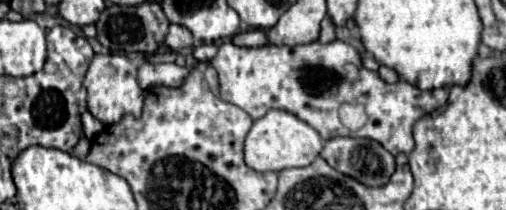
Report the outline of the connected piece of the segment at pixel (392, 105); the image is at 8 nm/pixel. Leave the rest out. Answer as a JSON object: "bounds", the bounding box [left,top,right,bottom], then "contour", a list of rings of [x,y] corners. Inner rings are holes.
{"bounds":[210,42,448,156],"contour":[[[226,42],[218,48],[218,54],[210,60],[210,64],[216,68],[218,78],[220,78],[220,96],[222,100],[228,100],[240,108],[244,108],[254,120],[258,120],[260,116],[264,116],[264,112],[268,112],[270,108],[278,108],[278,110],[286,110],[296,114],[300,120],[304,120],[308,126],[312,126],[316,132],[320,132],[322,140],[330,140],[332,136],[352,136],[352,138],[372,138],[376,142],[380,142],[384,148],[388,148],[388,152],[392,152],[394,156],[404,152],[410,154],[414,148],[414,138],[412,138],[412,126],[418,118],[436,112],[438,108],[442,108],[448,100],[448,90],[446,88],[436,88],[436,90],[420,90],[412,84],[408,84],[406,80],[398,80],[396,84],[386,84],[380,80],[378,72],[370,72],[362,66],[360,62],[360,54],[354,46],[346,44],[346,42],[332,42],[332,44],[322,44],[322,42],[312,42],[306,46],[274,46],[274,44],[266,44],[266,46],[258,46],[258,48],[248,48],[248,46],[236,46],[232,42]],[[346,64],[354,64],[360,70],[362,80],[354,80],[348,82],[346,80]],[[340,104],[362,104],[368,116],[368,122],[356,130],[350,132],[338,116],[338,108]]]}

